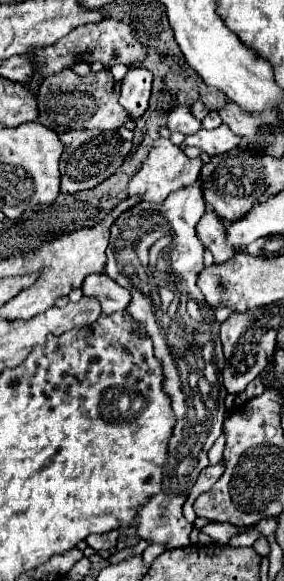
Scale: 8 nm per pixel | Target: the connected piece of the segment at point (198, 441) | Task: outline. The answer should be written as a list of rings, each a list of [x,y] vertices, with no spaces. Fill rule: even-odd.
[[[201,178],[193,186],[185,186],[177,192],[173,192],[161,204],[147,204],[147,202],[137,204],[133,210],[125,212],[123,218],[119,218],[119,220],[125,220],[125,232],[123,232],[123,226],[121,226],[121,230],[119,230],[119,226],[113,228],[109,254],[107,254],[109,260],[107,260],[107,268],[105,268],[105,274],[109,278],[113,278],[117,284],[121,284],[123,288],[127,288],[133,296],[131,304],[127,306],[127,312],[133,314],[133,318],[137,318],[145,326],[145,332],[149,334],[149,338],[153,338],[155,354],[157,354],[157,358],[161,358],[161,364],[165,366],[165,392],[169,394],[171,404],[173,404],[173,412],[177,416],[177,424],[175,424],[173,436],[169,440],[169,460],[165,464],[163,492],[153,496],[139,510],[139,528],[137,528],[141,538],[147,538],[153,544],[161,542],[167,548],[189,546],[189,534],[191,534],[193,526],[183,518],[181,508],[183,508],[183,502],[189,496],[193,482],[197,480],[197,474],[209,464],[207,452],[213,446],[213,442],[221,436],[225,414],[227,414],[227,408],[223,404],[227,390],[225,390],[223,380],[221,380],[225,358],[223,358],[223,346],[221,346],[221,340],[219,340],[219,322],[215,320],[213,308],[205,302],[205,298],[203,298],[203,294],[197,286],[199,272],[203,270],[205,246],[197,238],[195,226],[197,226],[199,218],[205,214],[205,210],[207,210],[207,204],[205,204],[205,198],[203,198]],[[189,300],[193,300],[197,304],[199,312],[201,312],[201,340],[199,342],[181,342],[181,338],[183,338],[181,334],[185,334],[185,332],[181,328],[173,326],[173,324],[183,322],[185,308],[187,308]]]

